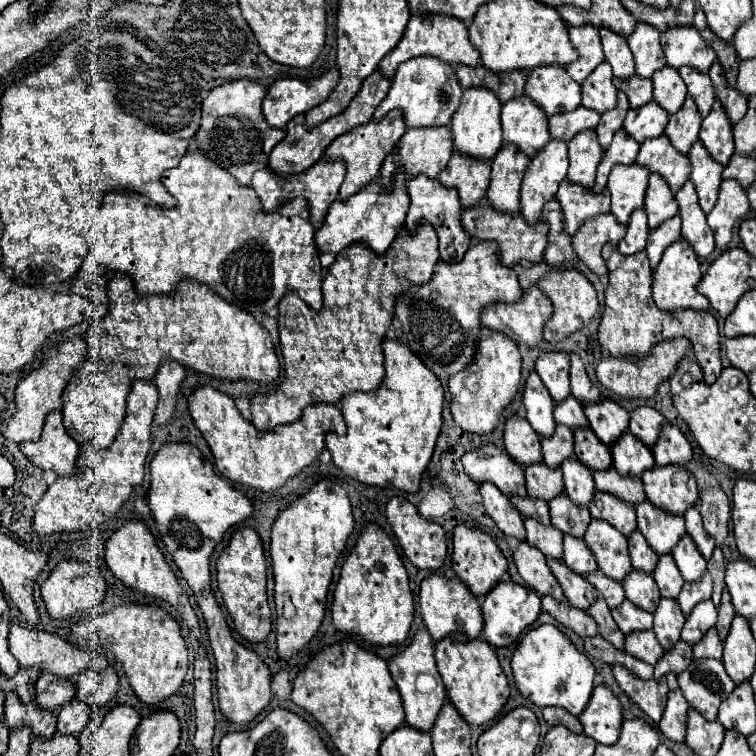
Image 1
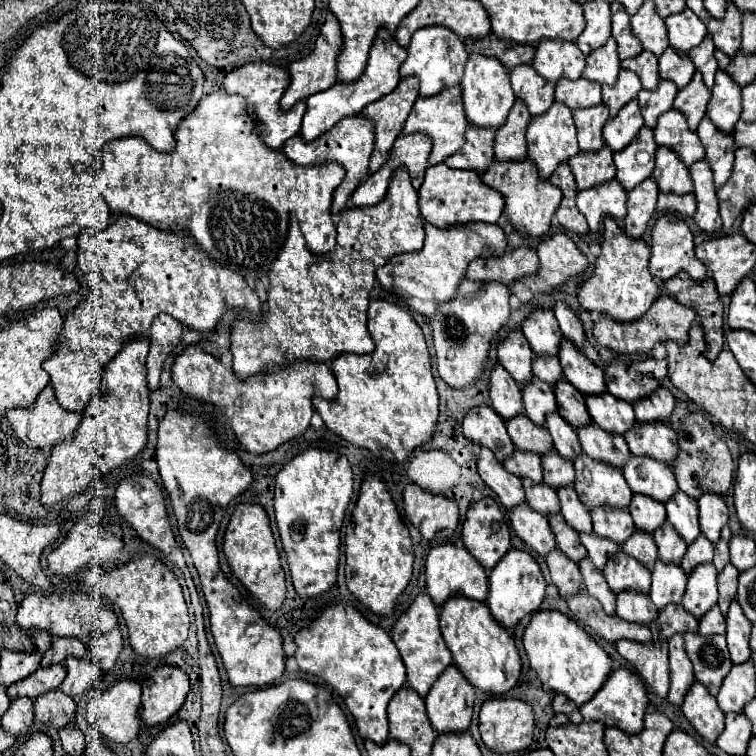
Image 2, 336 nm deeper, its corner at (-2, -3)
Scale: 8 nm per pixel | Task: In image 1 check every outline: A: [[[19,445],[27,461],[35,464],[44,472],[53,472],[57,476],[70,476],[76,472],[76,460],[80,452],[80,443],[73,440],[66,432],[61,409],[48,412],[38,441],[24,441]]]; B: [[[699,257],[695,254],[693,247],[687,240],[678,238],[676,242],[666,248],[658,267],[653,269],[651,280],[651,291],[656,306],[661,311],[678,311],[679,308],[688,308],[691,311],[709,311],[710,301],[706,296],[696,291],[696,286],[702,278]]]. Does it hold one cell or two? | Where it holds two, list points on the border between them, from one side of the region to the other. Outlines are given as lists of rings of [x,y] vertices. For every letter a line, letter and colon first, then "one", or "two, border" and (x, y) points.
A: one
B: one

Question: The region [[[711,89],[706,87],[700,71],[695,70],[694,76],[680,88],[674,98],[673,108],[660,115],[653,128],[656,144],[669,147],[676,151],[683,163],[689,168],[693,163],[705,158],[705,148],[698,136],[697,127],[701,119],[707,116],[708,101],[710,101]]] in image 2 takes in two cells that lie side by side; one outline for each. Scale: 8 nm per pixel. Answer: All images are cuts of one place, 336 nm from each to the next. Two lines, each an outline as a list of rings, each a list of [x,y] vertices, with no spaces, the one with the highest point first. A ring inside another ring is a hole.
[[[695,70],[694,76],[680,88],[674,98],[673,108],[681,111],[688,121],[692,131],[697,131],[701,119],[707,116],[708,101],[710,101],[711,89],[706,87],[700,71]]]
[[[672,108],[660,115],[653,128],[656,144],[676,151],[689,168],[705,158],[705,148],[697,131],[692,131],[681,111]]]

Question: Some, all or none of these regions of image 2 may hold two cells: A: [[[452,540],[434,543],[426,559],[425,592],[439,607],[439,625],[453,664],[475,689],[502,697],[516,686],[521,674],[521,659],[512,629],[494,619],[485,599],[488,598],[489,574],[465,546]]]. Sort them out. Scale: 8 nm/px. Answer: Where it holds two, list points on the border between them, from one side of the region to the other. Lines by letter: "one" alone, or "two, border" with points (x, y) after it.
A: two, border (484, 602), (463, 594), (453, 594), (439, 608)

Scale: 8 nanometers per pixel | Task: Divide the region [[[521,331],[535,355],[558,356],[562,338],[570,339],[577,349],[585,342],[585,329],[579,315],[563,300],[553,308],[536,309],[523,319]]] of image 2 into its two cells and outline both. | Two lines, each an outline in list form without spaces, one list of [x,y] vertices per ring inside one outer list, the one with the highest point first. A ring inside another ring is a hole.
[[[558,300],[553,306],[554,315],[559,323],[563,338],[570,339],[577,349],[581,349],[585,342],[585,329],[579,315],[575,313],[563,300]]]
[[[553,308],[536,309],[523,319],[521,331],[535,355],[558,356],[563,334]]]

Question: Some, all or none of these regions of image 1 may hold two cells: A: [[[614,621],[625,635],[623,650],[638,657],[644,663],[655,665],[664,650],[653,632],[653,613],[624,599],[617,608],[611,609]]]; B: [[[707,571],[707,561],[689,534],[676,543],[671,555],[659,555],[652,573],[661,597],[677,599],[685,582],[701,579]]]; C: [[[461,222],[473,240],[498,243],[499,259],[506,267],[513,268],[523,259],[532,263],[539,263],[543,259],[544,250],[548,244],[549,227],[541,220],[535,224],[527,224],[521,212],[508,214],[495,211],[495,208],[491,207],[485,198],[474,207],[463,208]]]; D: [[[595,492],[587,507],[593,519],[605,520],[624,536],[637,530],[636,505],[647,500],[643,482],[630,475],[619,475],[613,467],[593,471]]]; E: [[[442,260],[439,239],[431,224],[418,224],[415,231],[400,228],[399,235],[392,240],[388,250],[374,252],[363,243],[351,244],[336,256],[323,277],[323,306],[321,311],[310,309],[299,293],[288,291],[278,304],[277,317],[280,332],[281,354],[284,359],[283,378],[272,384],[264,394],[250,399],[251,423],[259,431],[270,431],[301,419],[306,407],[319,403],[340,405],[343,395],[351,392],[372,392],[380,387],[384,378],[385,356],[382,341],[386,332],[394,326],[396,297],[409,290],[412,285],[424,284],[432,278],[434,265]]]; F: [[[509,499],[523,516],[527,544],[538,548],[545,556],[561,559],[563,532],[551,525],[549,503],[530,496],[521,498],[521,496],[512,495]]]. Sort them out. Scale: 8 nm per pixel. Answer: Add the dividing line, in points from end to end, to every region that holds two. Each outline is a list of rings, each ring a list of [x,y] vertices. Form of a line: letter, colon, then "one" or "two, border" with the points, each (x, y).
A: two, border (652, 629), (630, 631), (625, 635)
B: two, border (671, 554), (678, 568), (685, 581)
C: one
D: two, border (595, 489), (613, 494), (619, 499), (629, 502), (634, 507)
E: one
F: two, border (524, 519), (529, 517), (550, 525)

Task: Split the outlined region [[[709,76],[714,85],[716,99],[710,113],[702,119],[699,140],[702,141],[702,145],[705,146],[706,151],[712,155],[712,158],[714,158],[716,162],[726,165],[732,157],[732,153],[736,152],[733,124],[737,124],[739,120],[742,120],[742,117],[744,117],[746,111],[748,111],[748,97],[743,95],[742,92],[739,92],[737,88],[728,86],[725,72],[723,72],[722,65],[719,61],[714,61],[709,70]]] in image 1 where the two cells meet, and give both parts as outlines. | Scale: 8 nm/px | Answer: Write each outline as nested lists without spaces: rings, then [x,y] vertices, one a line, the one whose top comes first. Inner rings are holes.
[[[714,61],[709,70],[709,76],[714,85],[716,99],[722,102],[732,125],[737,124],[748,111],[748,97],[739,92],[737,88],[728,86],[725,72],[719,61]]]
[[[715,99],[710,113],[702,119],[699,140],[702,141],[702,145],[712,158],[722,165],[726,165],[732,153],[736,152],[733,128],[722,102]]]

